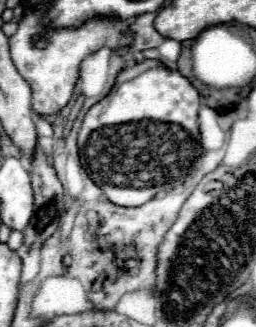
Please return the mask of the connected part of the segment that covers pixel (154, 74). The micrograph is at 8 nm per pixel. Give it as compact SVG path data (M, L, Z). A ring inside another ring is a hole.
M144 61L132 69L126 69L102 101L92 105L84 117L78 133L80 161L90 179L106 193L106 197L124 207L138 207L150 201L156 193L166 189L170 181L180 179L186 169L200 155L198 133L198 107L200 95L194 85L178 71L168 69L160 61Z

